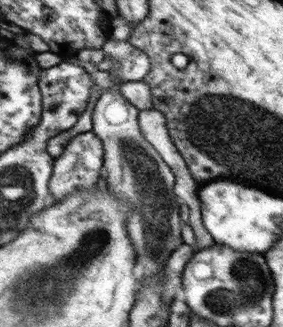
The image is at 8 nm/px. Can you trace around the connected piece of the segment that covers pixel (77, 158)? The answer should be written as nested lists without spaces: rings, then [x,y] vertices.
[[[92,130],[70,137],[63,153],[54,158],[53,173],[48,183],[53,203],[62,202],[64,198],[68,198],[68,195],[76,194],[80,190],[92,190],[100,178],[103,162],[102,142]]]

